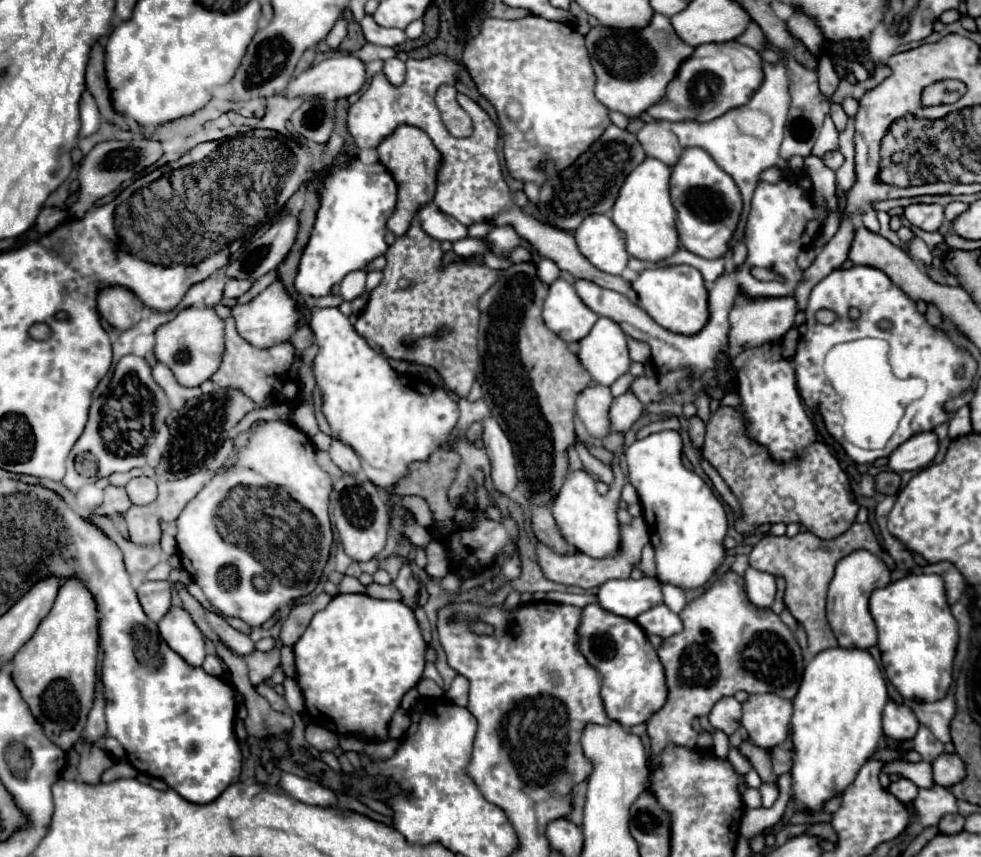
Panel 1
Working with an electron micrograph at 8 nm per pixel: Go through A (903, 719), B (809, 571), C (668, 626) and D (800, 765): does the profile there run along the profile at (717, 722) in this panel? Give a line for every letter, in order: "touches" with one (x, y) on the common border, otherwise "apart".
A: apart
B: apart
C: apart
D: apart

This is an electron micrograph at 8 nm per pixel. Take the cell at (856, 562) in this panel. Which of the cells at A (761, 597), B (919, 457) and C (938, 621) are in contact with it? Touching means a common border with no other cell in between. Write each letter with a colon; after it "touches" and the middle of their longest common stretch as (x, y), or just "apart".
A: apart
B: apart
C: touches (871, 613)

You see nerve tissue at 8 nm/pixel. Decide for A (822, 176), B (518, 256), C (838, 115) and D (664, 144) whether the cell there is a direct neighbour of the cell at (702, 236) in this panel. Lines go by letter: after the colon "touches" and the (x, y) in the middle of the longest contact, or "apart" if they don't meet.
A: apart
B: apart
C: apart
D: touches (678, 158)

